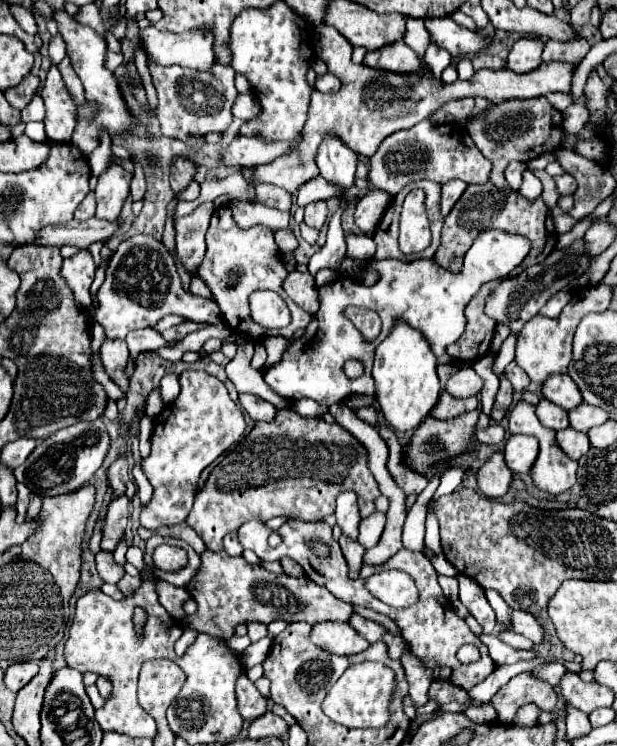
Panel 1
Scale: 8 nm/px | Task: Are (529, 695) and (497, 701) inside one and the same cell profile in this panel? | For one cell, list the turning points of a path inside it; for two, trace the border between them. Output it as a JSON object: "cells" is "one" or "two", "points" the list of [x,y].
{"cells":"one","points":[[528,698]]}

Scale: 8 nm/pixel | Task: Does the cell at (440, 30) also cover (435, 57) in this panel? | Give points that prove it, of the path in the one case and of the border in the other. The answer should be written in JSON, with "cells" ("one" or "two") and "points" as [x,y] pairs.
{"cells":"two","points":[[429,42],[434,43],[434,45],[436,45],[436,47],[440,47],[440,49],[445,49],[446,51],[448,51],[452,59]]}

